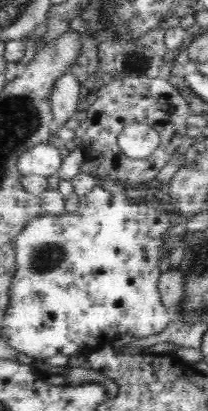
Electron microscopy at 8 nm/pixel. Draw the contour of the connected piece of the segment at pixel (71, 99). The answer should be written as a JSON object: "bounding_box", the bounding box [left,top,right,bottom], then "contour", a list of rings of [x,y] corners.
{"bounding_box":[50,68,80,128],"contour":[[[71,68],[65,71],[59,81],[55,81],[51,91],[50,104],[57,127],[61,128],[77,112],[77,101],[80,96],[80,83],[71,73]]]}

